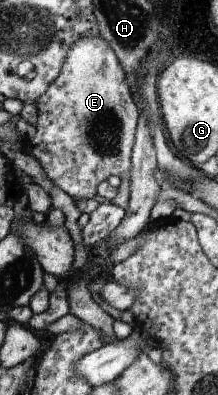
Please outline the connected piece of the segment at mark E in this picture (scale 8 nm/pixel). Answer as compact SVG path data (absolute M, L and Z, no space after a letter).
M102 36L79 38L71 45L65 56L61 74L57 75L45 94L35 100L35 104L38 118L34 128L37 132L27 141L25 152L34 156L47 178L67 192L74 201L95 198L97 186L109 176L131 178L131 157L140 110L128 86L125 70L115 51Z

